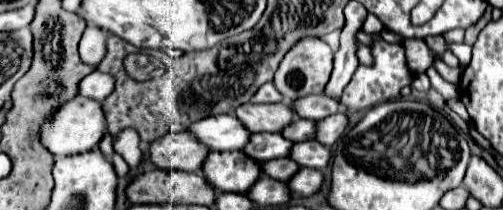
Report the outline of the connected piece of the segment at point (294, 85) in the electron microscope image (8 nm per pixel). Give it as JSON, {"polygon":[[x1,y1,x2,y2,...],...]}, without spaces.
{"polygon":[[307,37,301,39,299,43,295,43,295,47,291,47,291,51,287,51,287,55,283,57,283,63,279,63,279,69,275,73,275,87,277,91,285,97,285,101,295,101,299,97,311,95,311,93,323,93,329,75,333,69,333,51,331,47,323,41,323,39,315,39,315,37]]}

